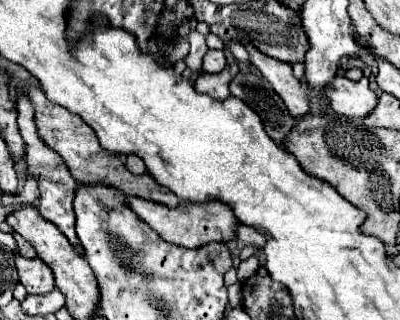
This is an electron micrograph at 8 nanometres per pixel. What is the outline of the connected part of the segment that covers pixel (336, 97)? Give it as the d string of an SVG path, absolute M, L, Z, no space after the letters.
M336 78L326 88L330 106L336 114L348 118L366 118L378 104L378 96L368 88L368 78Z

